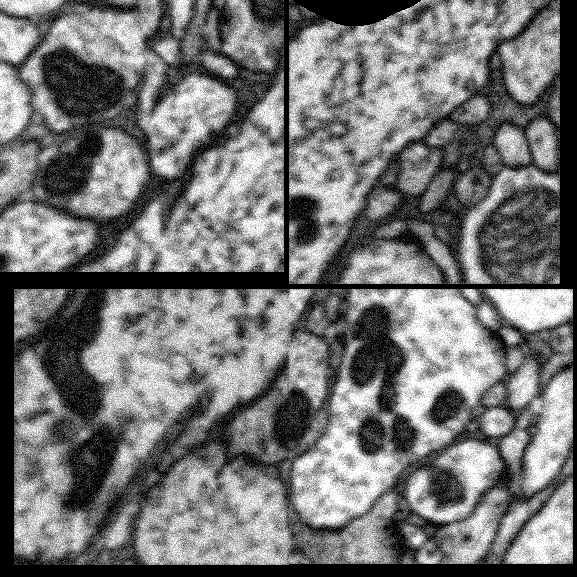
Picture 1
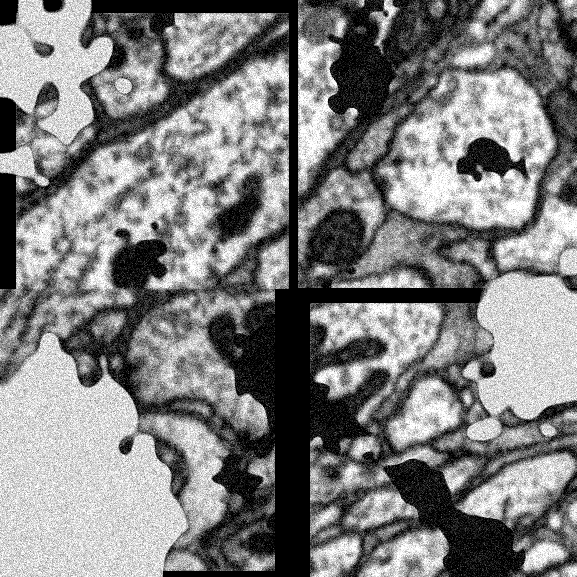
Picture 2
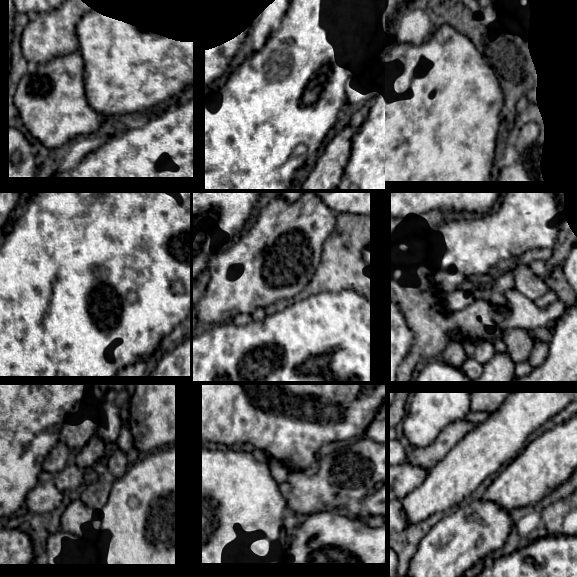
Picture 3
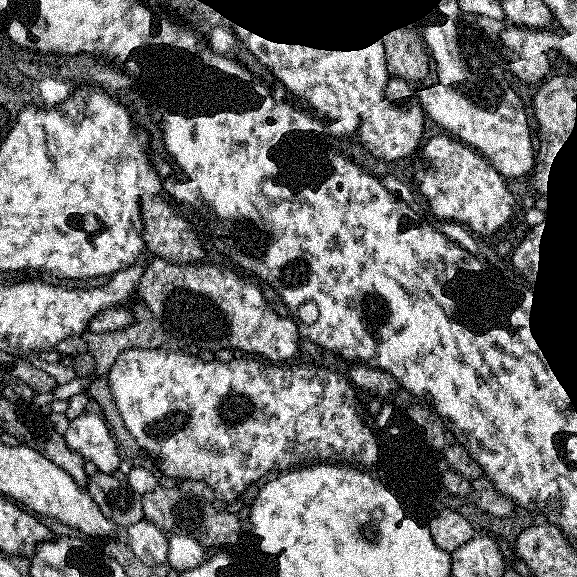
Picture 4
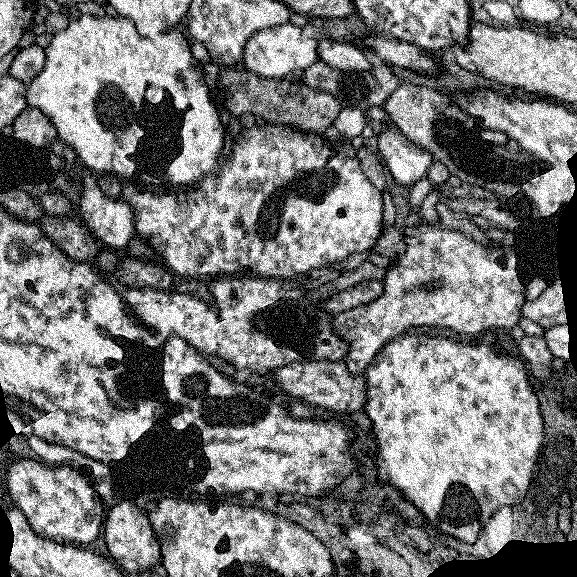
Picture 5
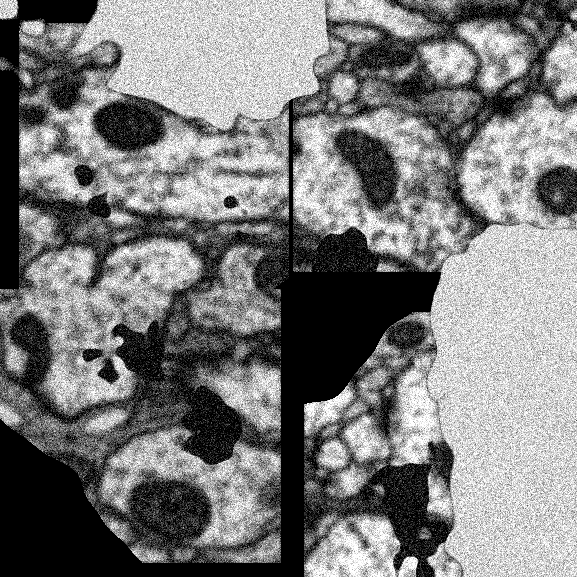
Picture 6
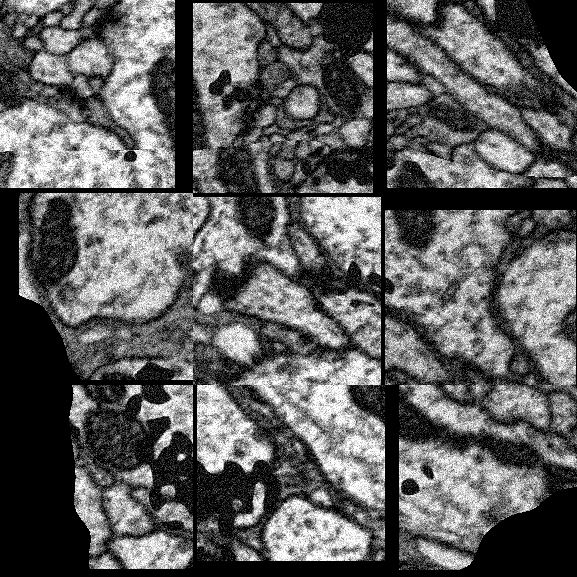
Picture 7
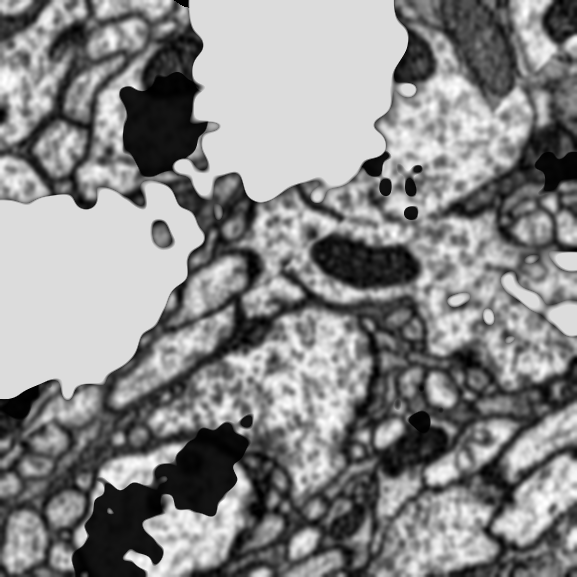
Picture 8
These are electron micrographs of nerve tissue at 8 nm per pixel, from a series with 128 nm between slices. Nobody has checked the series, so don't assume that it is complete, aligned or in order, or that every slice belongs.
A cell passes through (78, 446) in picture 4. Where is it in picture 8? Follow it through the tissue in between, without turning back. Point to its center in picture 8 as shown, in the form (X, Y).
(441, 392)

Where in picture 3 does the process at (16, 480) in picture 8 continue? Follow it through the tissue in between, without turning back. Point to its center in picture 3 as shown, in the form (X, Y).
(46, 498)

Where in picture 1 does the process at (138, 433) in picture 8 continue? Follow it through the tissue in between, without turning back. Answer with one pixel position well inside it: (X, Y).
(469, 189)

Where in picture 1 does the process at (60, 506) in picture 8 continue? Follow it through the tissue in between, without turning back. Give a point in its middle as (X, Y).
(511, 142)

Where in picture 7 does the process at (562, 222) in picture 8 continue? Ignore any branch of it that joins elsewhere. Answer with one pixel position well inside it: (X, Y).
(57, 39)

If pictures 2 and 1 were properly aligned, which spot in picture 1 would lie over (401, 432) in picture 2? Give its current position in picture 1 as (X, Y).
(467, 459)

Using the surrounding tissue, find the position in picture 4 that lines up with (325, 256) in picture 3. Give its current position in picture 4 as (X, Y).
(140, 313)

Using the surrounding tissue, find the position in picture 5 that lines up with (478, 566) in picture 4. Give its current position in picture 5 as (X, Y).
(7, 95)

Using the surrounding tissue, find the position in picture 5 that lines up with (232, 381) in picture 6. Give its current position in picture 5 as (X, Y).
(256, 448)

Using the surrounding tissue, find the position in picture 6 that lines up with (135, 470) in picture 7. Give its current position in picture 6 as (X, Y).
(213, 533)

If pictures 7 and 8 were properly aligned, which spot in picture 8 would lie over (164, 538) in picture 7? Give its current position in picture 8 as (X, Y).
(73, 60)

